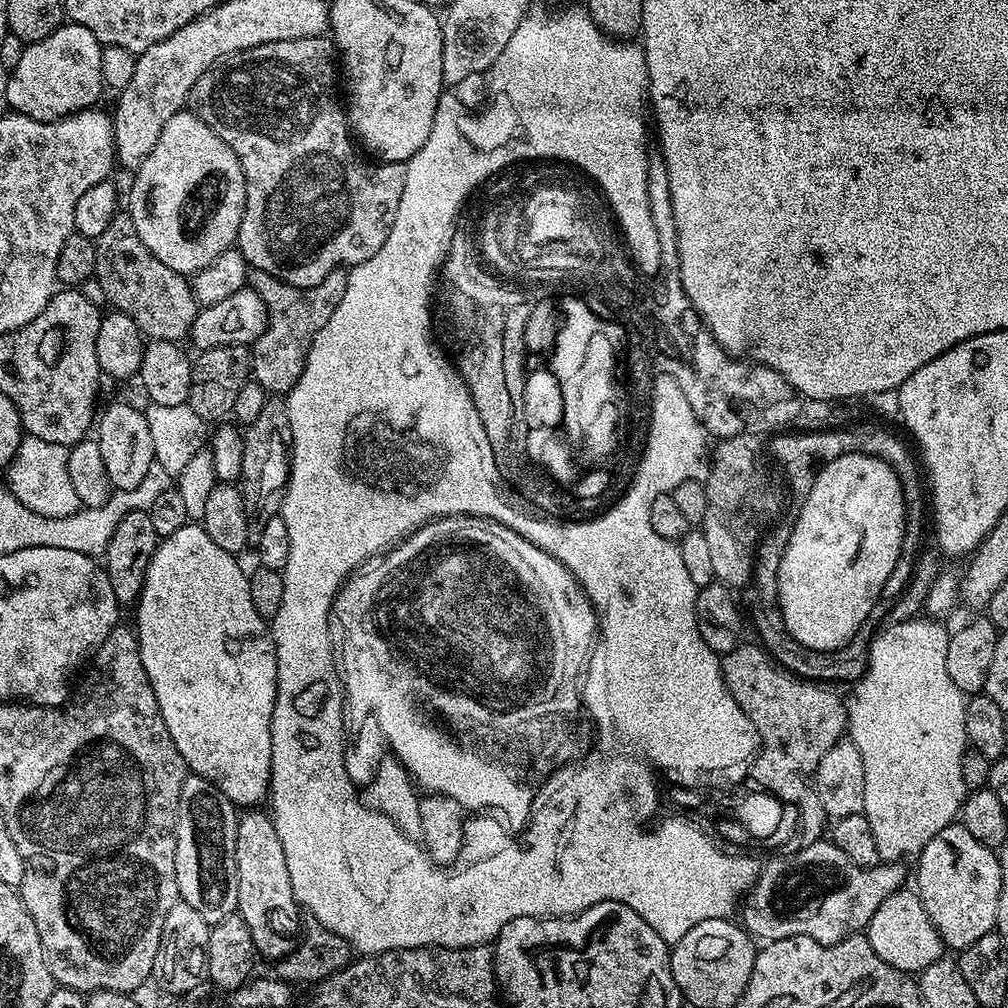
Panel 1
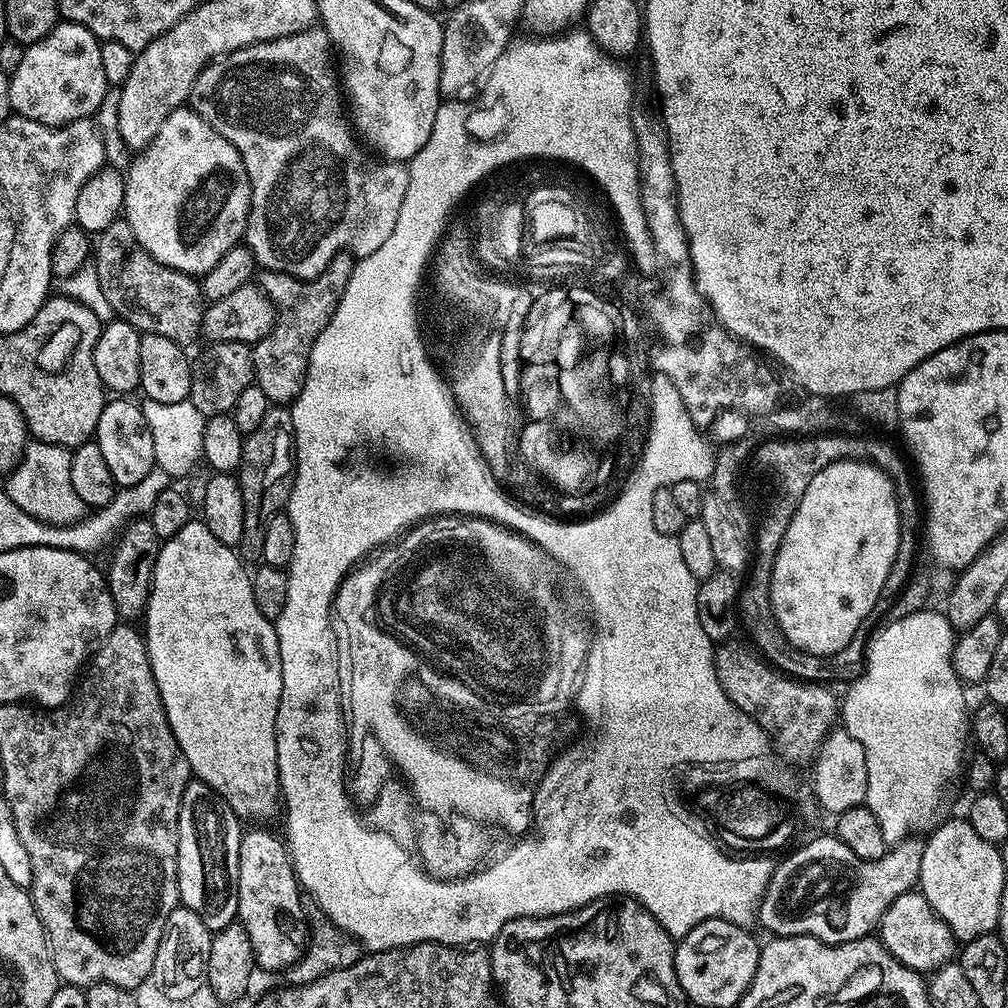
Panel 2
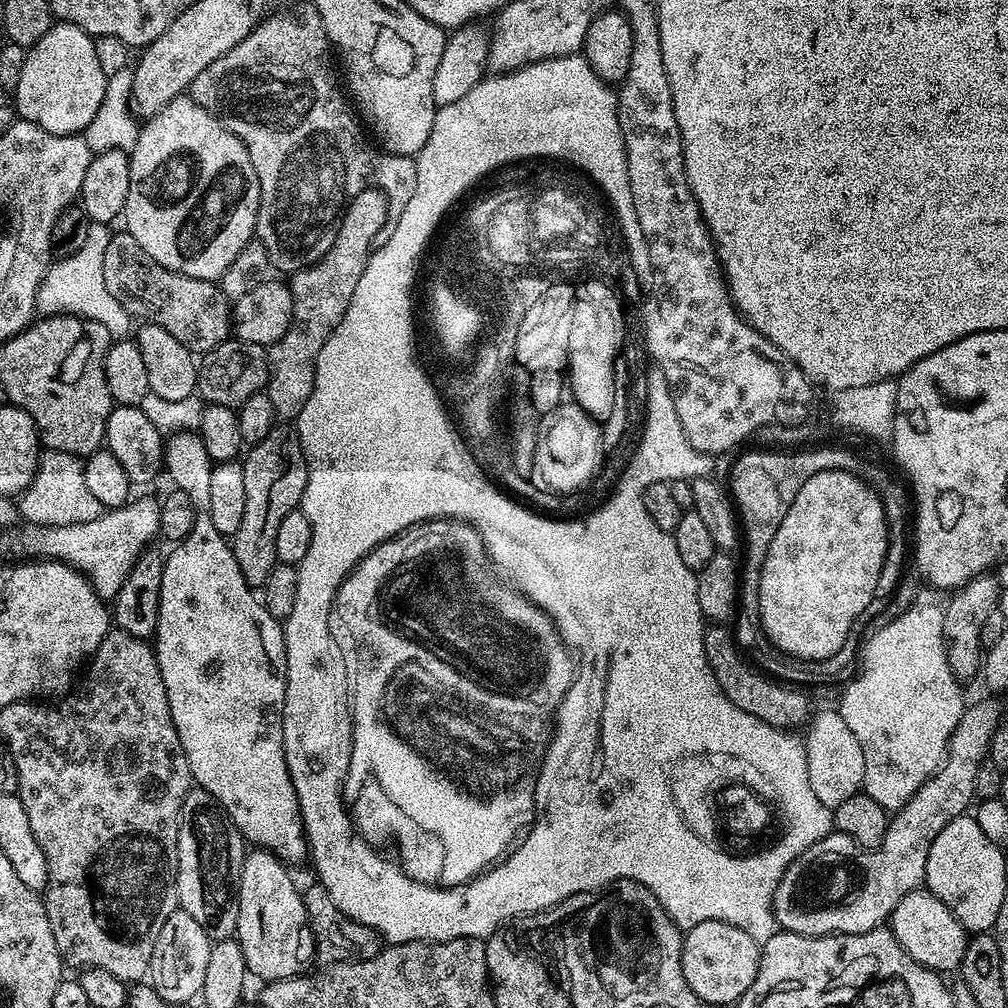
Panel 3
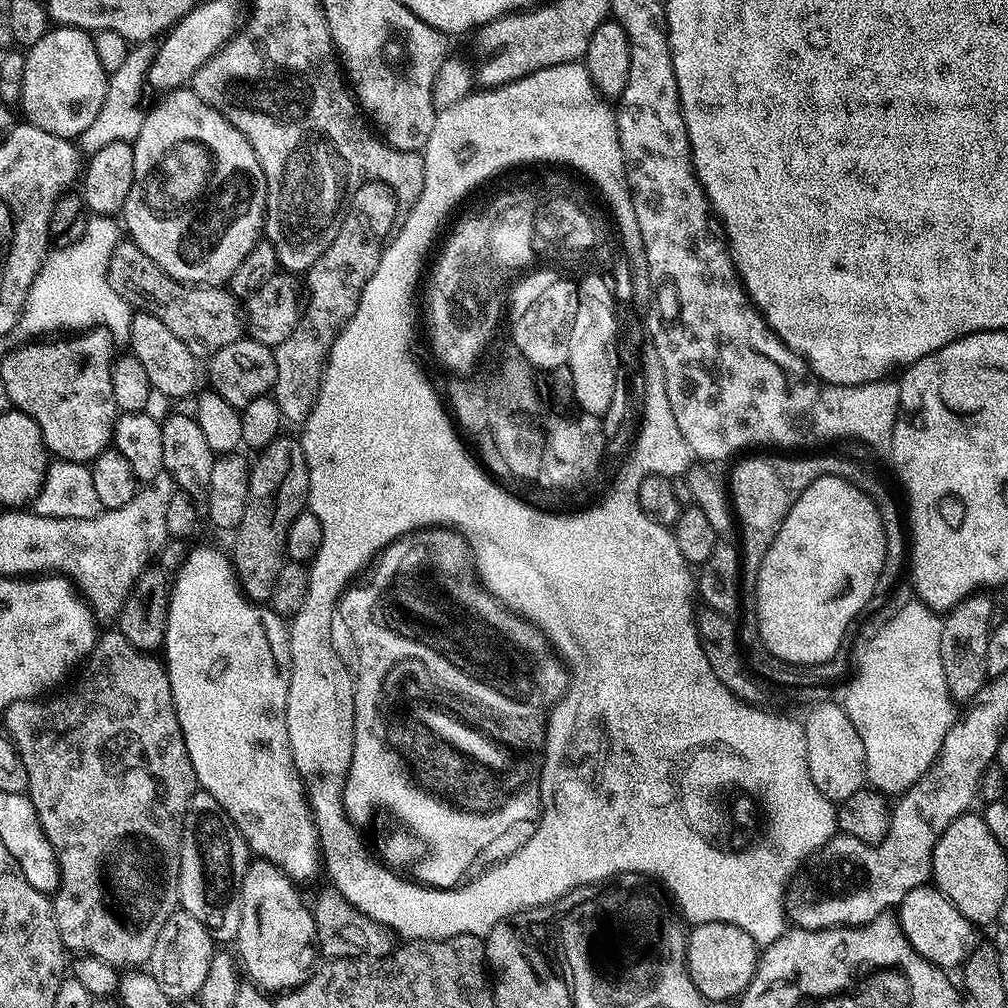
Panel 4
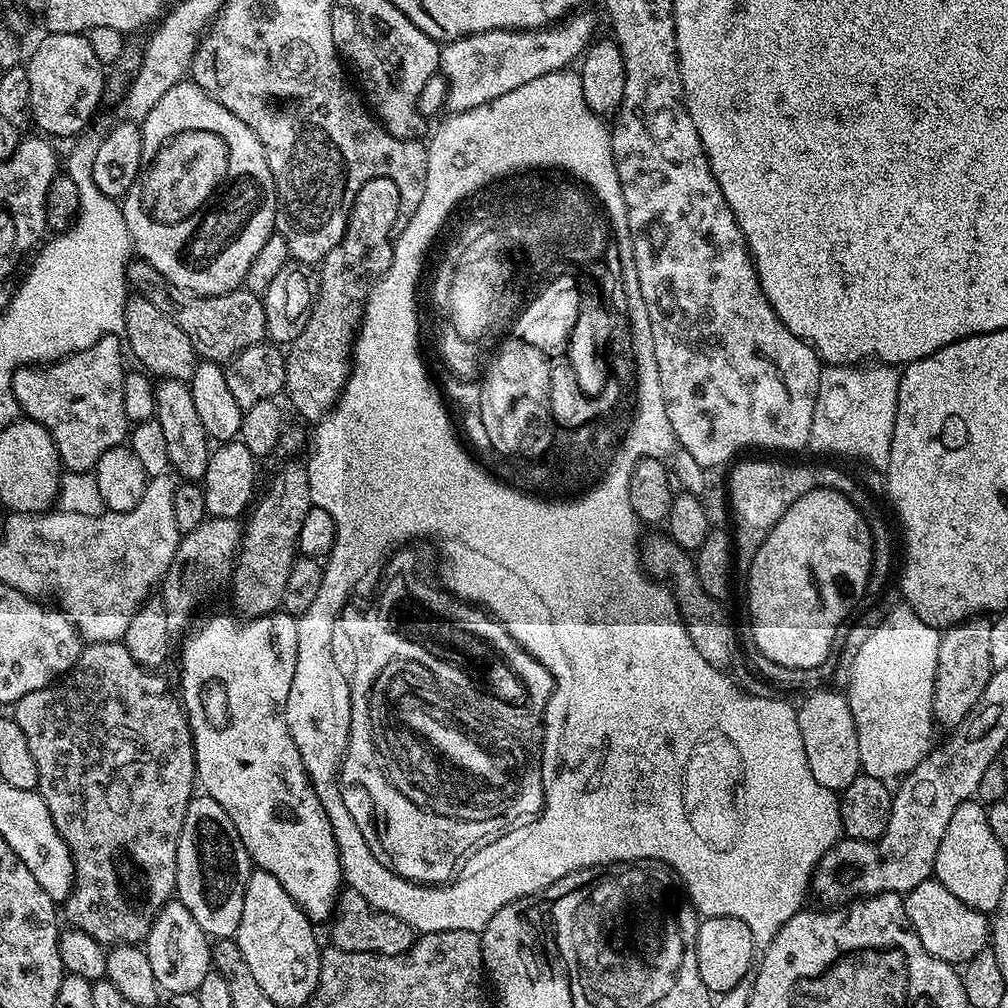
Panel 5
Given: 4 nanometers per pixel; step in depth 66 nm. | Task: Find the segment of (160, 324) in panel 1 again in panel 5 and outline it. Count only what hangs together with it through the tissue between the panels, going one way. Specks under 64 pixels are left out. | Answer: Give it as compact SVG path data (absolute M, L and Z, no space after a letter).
M139 258L129 259L124 279L127 287L146 302L158 306L190 338L192 349L197 357L208 362L227 362L234 359L246 346L261 343L267 337L264 301L255 292L241 286L234 292L223 292L221 296L193 296L184 288L174 286L154 270L146 261Z

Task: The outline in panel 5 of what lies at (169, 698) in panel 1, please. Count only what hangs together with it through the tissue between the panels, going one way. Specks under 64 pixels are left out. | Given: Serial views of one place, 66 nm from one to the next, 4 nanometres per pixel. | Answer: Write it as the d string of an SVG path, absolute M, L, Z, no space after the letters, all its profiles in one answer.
M280 610L273 612L270 616L251 618L232 616L212 616L209 620L202 621L200 625L197 623L183 637L185 640L184 649L180 652L178 696L184 706L184 715L188 717L188 731L192 734L192 745L196 751L196 778L199 787L204 787L201 789L206 795L214 798L214 802L218 802L218 806L222 806L222 810L230 814L234 822L234 830L238 830L238 838L242 838L242 846L246 846L248 857L252 859L253 865L261 872L274 874L274 878L278 878L278 882L282 884L282 890L286 890L286 894L294 898L296 905L307 914L309 920L319 922L326 919L327 921L335 913L338 897L342 891L340 855L334 830L330 830L330 820L326 816L326 810L322 808L321 793L316 793L319 792L317 785L313 784L312 777L302 766L302 754L298 754L298 746L294 744L294 736L290 734L286 722L286 698L290 698L290 682L294 682L294 666L298 662L297 617L289 616Z

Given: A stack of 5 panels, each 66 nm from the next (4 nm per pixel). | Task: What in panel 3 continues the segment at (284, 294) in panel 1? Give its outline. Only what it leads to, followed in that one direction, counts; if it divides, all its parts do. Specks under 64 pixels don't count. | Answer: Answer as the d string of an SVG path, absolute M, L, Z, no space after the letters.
M378 188L362 189L348 203L348 207L344 209L344 214L340 217L340 229L336 232L330 250L326 250L326 254L317 264L302 268L291 277L292 318L294 323L291 328L286 330L286 334L282 334L282 338L278 338L276 344L267 349L268 386L266 391L270 402L274 402L277 417L289 416L289 418L295 418L299 416L302 406L306 406L306 398L310 398L314 386L318 354L330 338L332 331L342 322L342 318L350 306L350 298L354 298L354 290L358 287L358 281L362 279L368 260L372 256L379 234L383 228L387 227L389 227L389 223L386 194Z

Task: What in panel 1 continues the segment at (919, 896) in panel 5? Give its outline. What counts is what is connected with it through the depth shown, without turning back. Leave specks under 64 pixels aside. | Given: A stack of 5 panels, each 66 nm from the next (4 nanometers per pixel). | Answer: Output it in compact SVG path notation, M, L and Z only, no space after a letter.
M901 890L890 894L878 910L874 910L874 918L870 918L866 935L870 946L890 966L905 974L919 974L923 968L930 966L945 955L946 945L940 931L926 914L924 903L915 891Z

